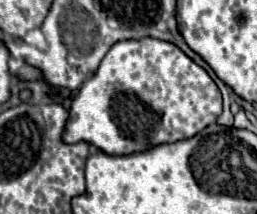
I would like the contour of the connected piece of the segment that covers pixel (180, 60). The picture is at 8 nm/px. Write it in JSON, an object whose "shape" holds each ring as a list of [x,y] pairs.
{"shape":[[[158,38],[116,42],[96,74],[80,86],[64,130],[64,142],[88,142],[106,154],[122,156],[158,144],[192,138],[222,114],[222,94],[208,72],[176,44]]]}

